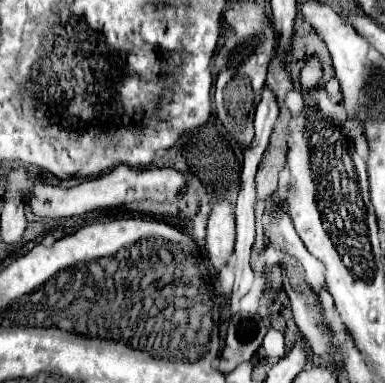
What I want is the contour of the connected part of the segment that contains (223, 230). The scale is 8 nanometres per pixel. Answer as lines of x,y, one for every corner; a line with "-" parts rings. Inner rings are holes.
218,200
212,208
206,234
206,252
216,272
220,272
234,250
234,208
226,200

